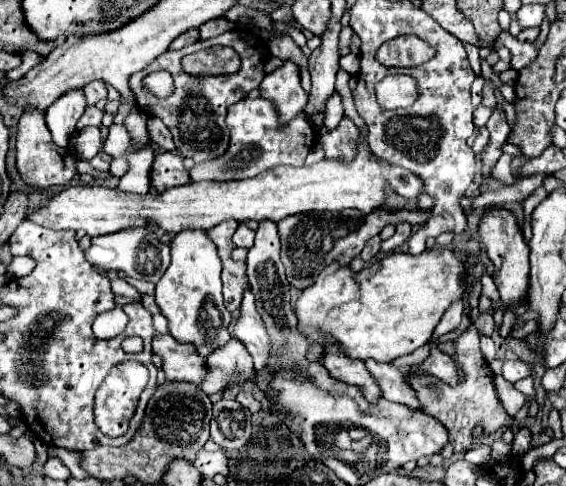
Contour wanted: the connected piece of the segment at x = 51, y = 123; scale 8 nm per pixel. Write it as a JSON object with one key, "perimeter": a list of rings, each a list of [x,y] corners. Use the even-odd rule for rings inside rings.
{"perimeter":[[[82,88],[68,90],[46,110],[46,126],[58,146],[68,146],[72,134],[76,132],[76,122],[86,110],[86,96]]]}

